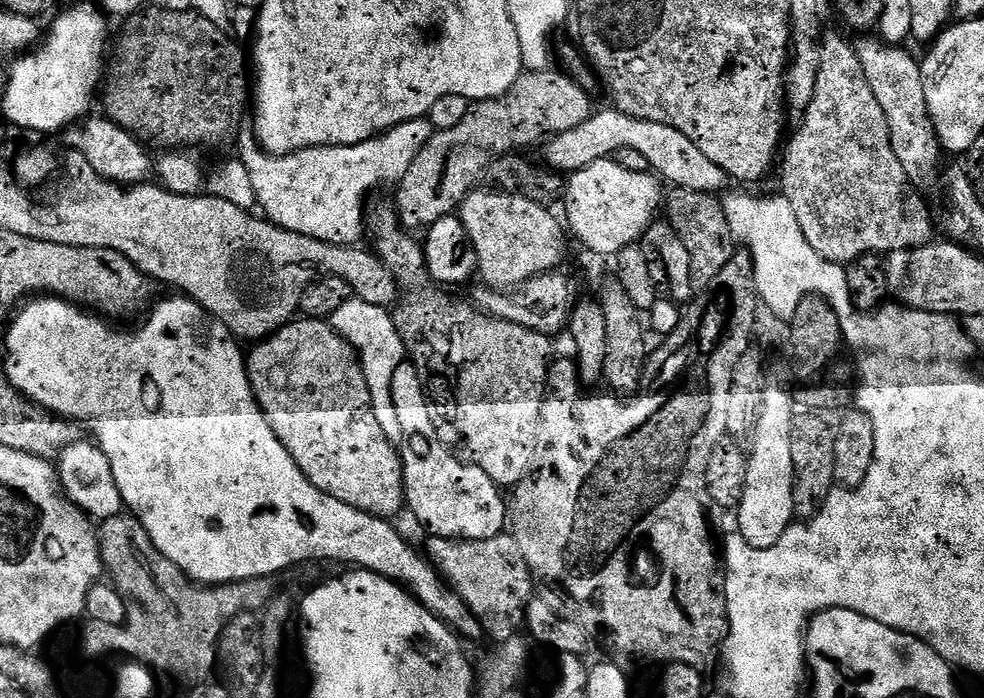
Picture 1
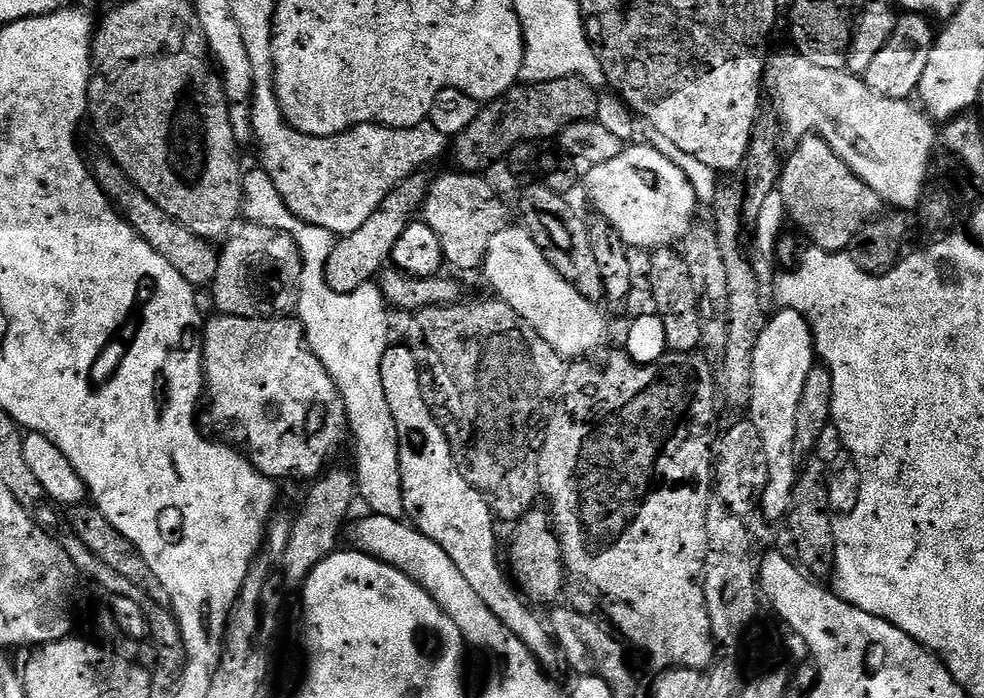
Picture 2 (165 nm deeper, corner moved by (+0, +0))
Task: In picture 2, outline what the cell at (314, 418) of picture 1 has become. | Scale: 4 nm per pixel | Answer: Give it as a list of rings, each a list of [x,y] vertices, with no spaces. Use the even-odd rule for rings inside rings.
[[[223,314],[213,315],[213,320],[209,319],[204,325],[202,333],[202,343],[204,346],[204,383],[206,385],[206,400],[212,403],[212,420],[216,423],[216,428],[221,432],[223,439],[227,443],[237,447],[255,468],[264,476],[270,476],[277,482],[283,482],[287,476],[301,476],[305,482],[325,471],[326,465],[340,452],[340,447],[344,443],[349,443],[350,429],[348,427],[348,415],[344,409],[344,399],[340,397],[338,386],[334,378],[322,366],[322,362],[317,358],[312,349],[308,347],[308,341],[304,339],[304,328],[299,319],[288,316],[278,316],[271,320],[259,320],[258,318],[238,318],[237,316],[225,316]]]

